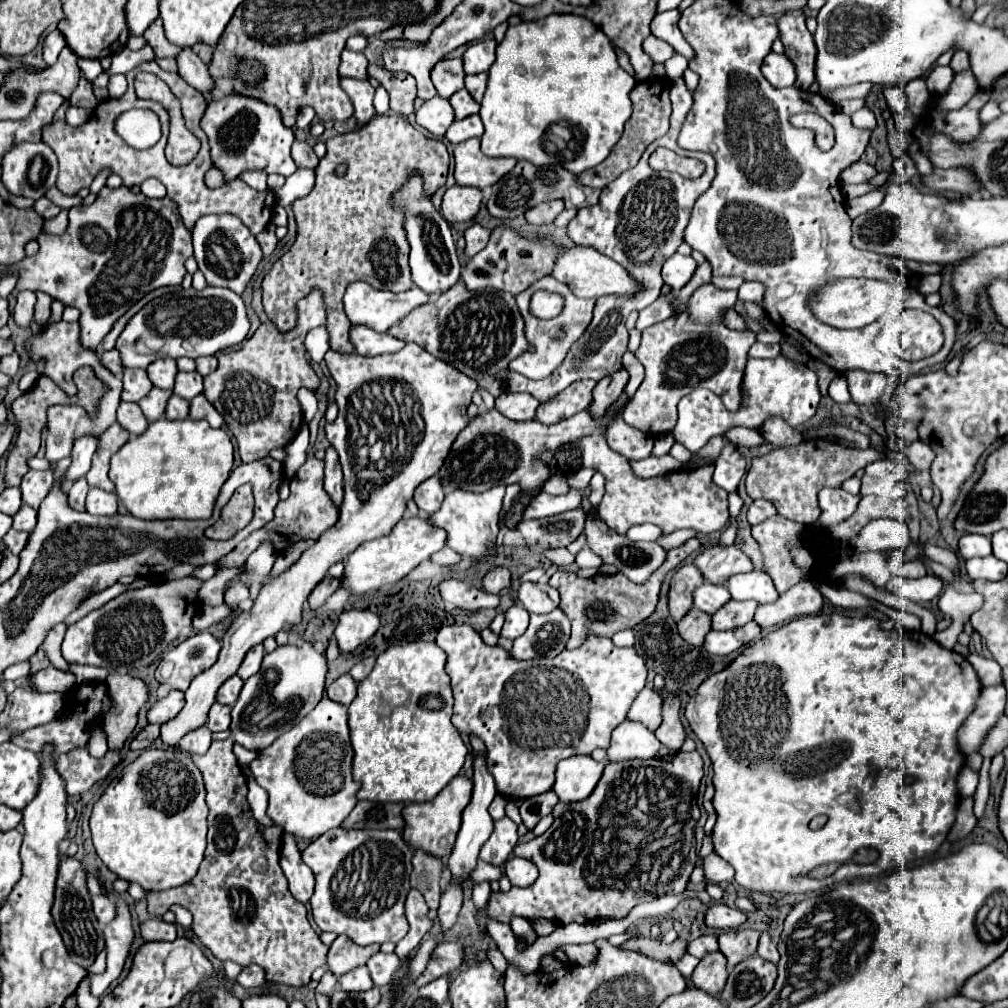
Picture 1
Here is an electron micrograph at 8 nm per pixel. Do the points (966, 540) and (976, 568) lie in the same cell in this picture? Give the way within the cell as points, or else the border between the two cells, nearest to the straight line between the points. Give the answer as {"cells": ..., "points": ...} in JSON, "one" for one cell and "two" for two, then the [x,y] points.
{"cells":"two","points":[[963,561],[972,558],[988,557],[990,554],[992,554]]}

